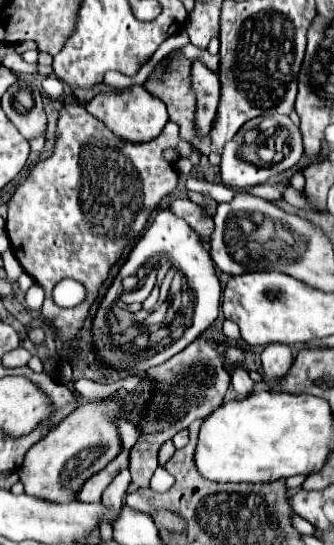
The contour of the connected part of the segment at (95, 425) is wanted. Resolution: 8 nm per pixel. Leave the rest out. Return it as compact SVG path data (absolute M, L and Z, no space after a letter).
M105 398L97 402L79 404L73 414L63 418L45 438L41 438L25 456L19 478L25 494L49 502L77 500L77 492L87 478L103 470L119 452L121 440L117 434L117 420L123 412L123 400Z

